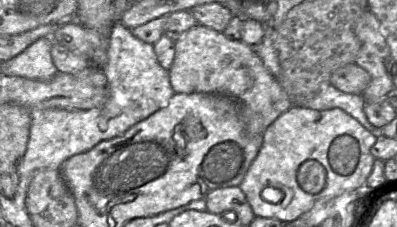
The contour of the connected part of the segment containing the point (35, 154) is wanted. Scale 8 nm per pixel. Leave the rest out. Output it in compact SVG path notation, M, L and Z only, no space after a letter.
M116 22L111 31L109 40L108 60L103 68L110 93L107 102L90 110L68 111L60 109L33 109L30 136L25 154L18 161L20 179L26 179L27 192L33 176L40 169L59 169L70 157L91 150L98 143L123 135L135 124L147 119L158 110L167 106L174 95L170 83L169 70L164 69L158 62L152 44L135 37L131 30L122 23Z

